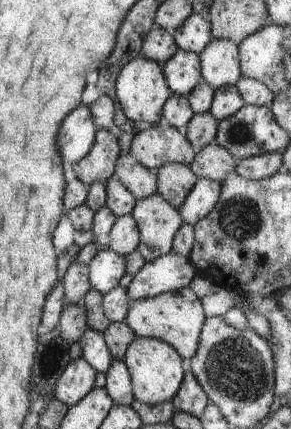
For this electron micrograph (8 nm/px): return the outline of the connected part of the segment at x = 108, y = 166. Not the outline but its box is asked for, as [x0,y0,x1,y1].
[73,130,120,185]

